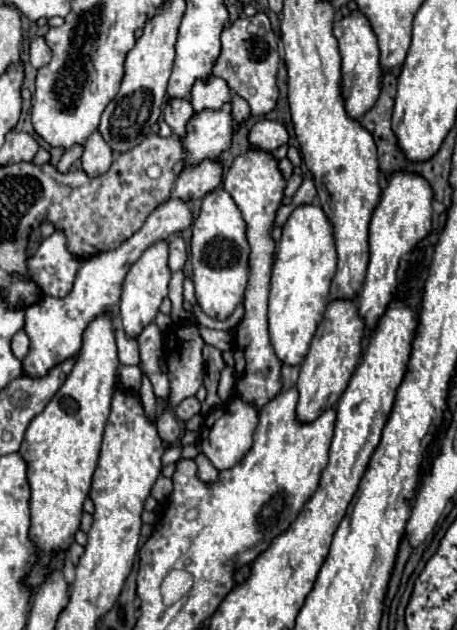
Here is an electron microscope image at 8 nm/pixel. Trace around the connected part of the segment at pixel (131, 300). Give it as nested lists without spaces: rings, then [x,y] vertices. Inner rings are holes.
[[[160,239],[152,243],[138,261],[132,263],[124,283],[122,283],[122,301],[120,301],[120,325],[130,337],[138,337],[142,329],[154,321],[162,299],[168,295],[170,283],[170,269],[168,269],[168,241]]]

